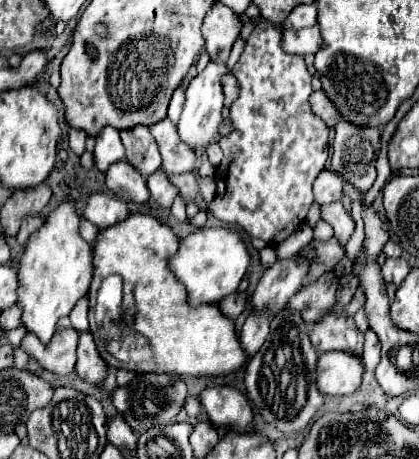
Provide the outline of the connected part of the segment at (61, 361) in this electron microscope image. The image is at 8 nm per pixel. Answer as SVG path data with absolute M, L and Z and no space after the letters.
M73 327L57 329L49 343L41 343L39 337L35 337L35 333L27 331L27 335L21 341L21 349L27 355L35 357L41 363L41 367L59 375L67 375L75 369L77 335L79 333Z

